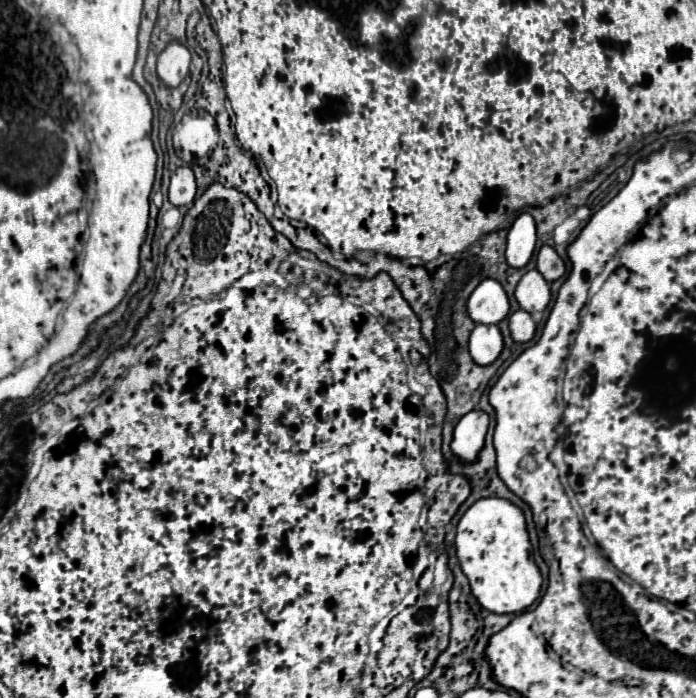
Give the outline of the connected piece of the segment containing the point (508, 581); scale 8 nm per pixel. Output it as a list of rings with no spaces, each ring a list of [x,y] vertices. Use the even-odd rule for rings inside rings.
[[[482,498],[460,518],[456,528],[456,554],[470,580],[474,598],[494,614],[514,614],[530,608],[540,594],[542,576],[532,560],[524,514],[502,498]]]

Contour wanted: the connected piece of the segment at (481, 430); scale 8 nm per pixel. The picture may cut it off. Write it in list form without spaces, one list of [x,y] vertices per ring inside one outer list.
[[[480,408],[464,414],[454,428],[452,452],[456,456],[460,456],[460,460],[464,460],[464,462],[474,462],[480,448],[484,446],[484,436],[486,436],[488,424],[490,424],[490,418]]]

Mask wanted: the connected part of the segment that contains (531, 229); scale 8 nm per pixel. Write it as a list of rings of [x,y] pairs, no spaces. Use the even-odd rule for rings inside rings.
[[[520,214],[508,230],[506,262],[512,268],[522,268],[530,262],[536,246],[536,224],[530,214]]]

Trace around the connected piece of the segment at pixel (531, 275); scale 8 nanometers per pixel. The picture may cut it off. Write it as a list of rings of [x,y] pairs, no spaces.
[[[530,270],[520,278],[514,296],[520,308],[524,308],[526,312],[542,312],[550,302],[550,284],[538,270]]]

